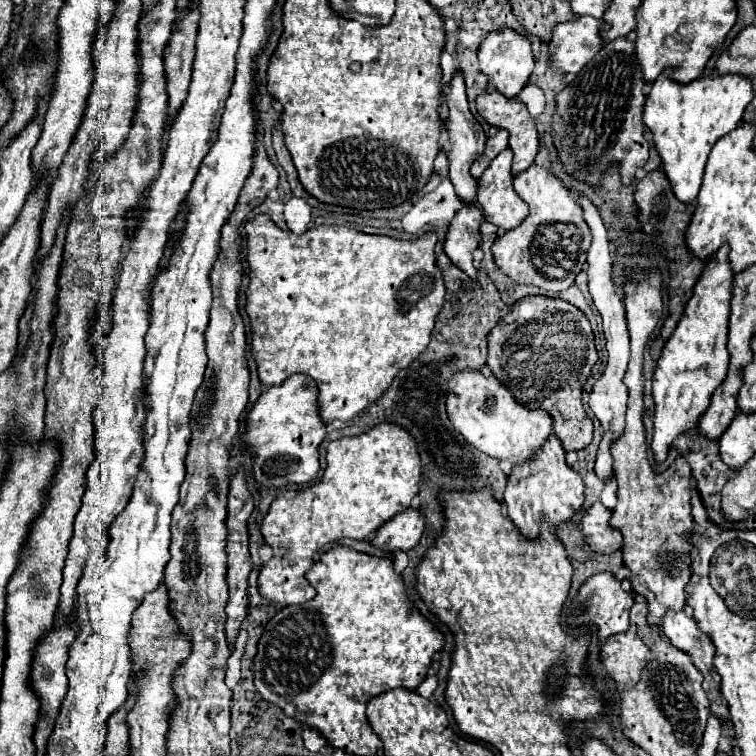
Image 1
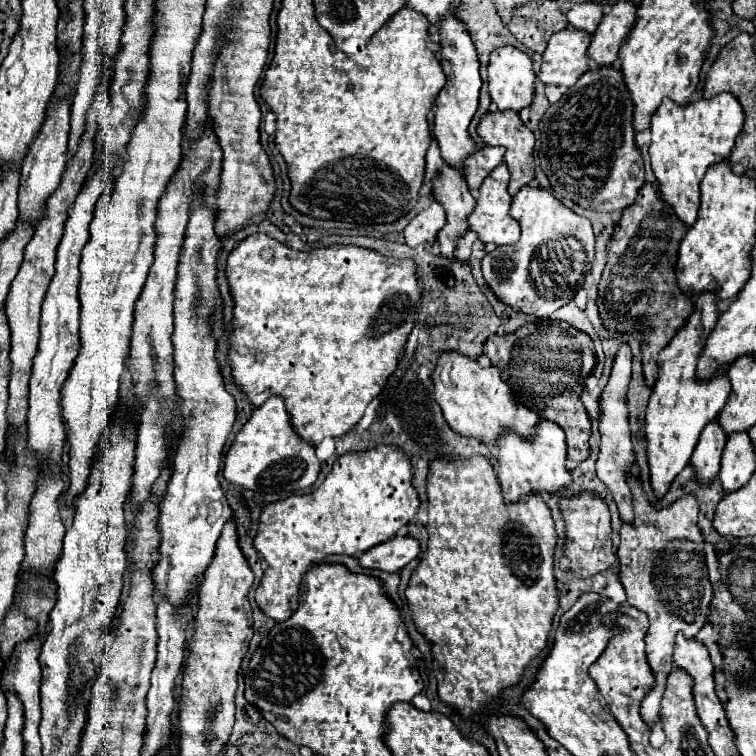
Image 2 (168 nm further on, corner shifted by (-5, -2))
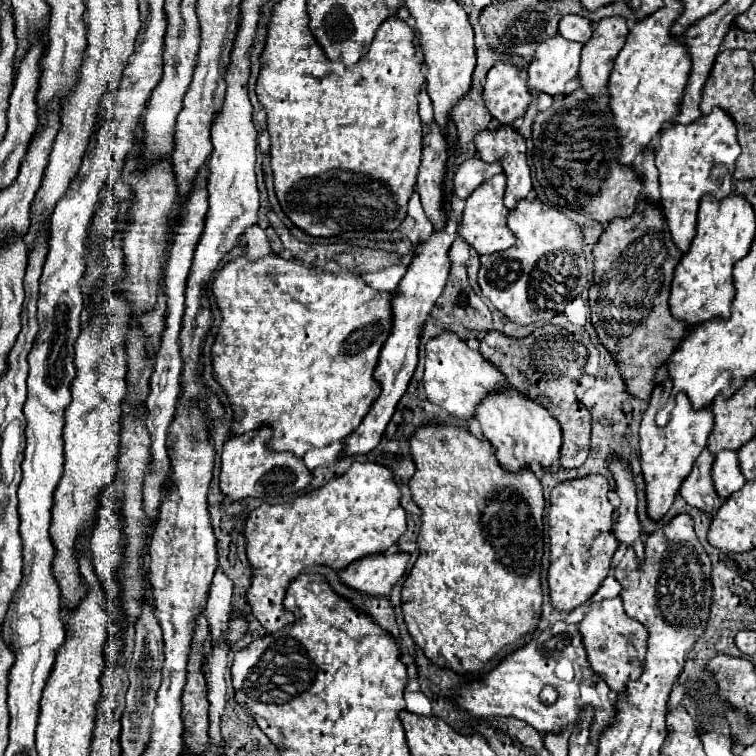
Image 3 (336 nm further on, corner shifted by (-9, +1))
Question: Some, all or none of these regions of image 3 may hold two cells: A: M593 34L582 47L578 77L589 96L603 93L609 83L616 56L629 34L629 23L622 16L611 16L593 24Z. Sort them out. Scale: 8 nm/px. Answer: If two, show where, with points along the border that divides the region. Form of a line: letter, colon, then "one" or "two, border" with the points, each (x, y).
A: one

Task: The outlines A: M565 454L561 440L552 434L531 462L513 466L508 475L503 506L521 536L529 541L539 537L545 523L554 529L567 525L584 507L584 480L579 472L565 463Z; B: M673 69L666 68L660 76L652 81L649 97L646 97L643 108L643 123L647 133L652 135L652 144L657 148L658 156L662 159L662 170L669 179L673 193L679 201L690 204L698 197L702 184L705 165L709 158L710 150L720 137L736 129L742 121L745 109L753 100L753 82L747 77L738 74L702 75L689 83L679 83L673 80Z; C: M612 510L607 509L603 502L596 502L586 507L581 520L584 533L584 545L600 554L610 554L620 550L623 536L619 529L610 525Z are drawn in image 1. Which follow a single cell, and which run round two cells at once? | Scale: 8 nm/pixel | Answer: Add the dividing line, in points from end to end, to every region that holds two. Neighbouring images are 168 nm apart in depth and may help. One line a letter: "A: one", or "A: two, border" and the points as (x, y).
A: one
B: one
C: one

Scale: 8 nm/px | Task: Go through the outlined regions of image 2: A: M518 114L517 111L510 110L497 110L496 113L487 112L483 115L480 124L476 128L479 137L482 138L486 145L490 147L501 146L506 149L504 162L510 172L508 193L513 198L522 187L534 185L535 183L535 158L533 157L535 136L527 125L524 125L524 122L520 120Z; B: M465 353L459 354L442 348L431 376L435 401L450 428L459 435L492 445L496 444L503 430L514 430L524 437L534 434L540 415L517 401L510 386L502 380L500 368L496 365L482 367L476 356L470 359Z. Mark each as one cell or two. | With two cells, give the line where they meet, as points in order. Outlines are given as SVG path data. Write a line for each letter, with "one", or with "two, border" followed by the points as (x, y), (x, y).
A: one
B: one

